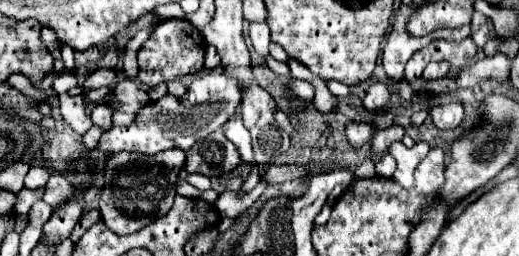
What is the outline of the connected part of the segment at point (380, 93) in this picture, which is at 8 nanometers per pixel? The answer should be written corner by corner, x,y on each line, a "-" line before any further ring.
377,82
377,84
373,84
371,86
371,90
363,96
363,106
367,108
367,110
379,110
381,106
385,106
387,104
387,100
389,100
389,96
391,96
391,92
387,90
387,86
385,84
381,84
381,82

